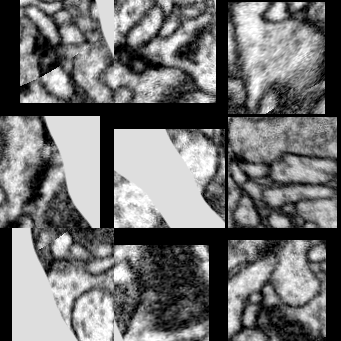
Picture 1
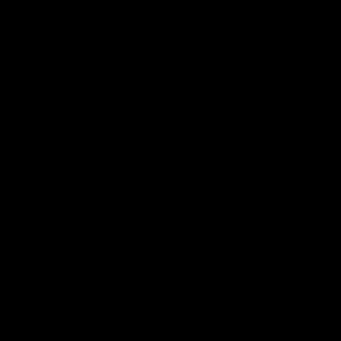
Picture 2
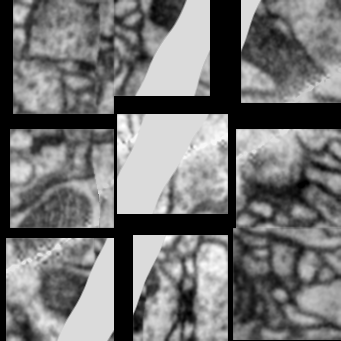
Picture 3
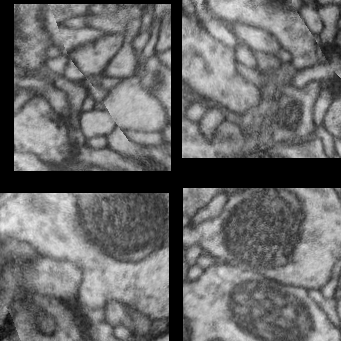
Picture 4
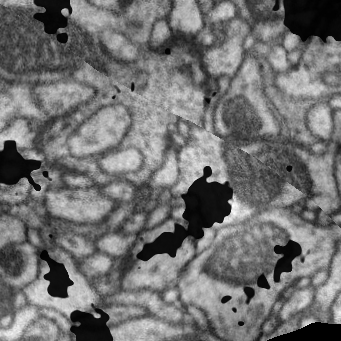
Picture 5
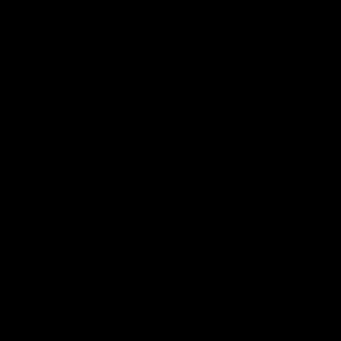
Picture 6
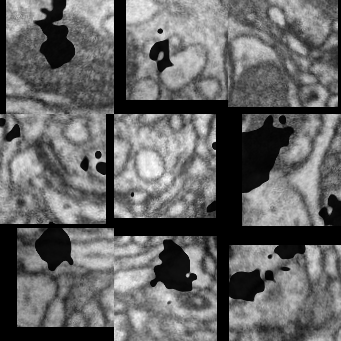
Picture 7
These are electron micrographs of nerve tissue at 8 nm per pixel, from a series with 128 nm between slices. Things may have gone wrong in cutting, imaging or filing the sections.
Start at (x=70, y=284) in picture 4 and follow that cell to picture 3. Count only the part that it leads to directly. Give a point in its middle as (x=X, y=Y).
(x=209, y=175)

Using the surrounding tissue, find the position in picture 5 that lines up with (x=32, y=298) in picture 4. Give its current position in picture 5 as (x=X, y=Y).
(x=108, y=113)

